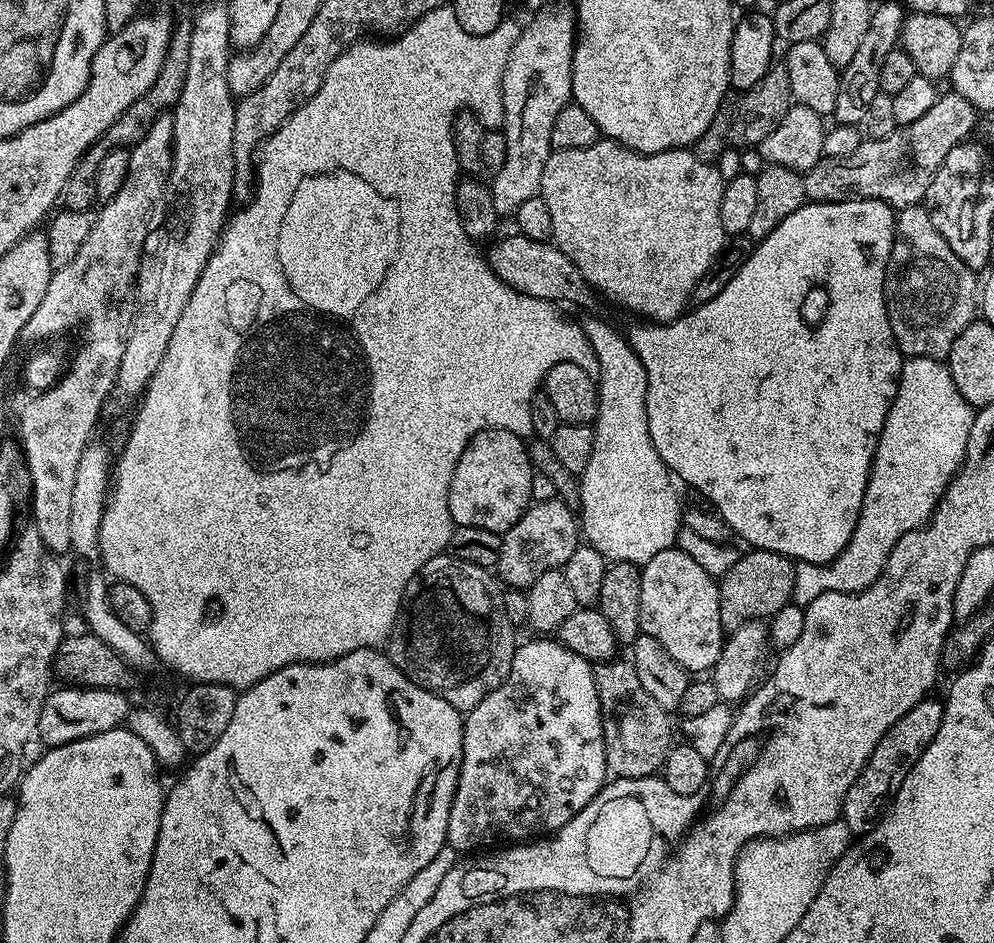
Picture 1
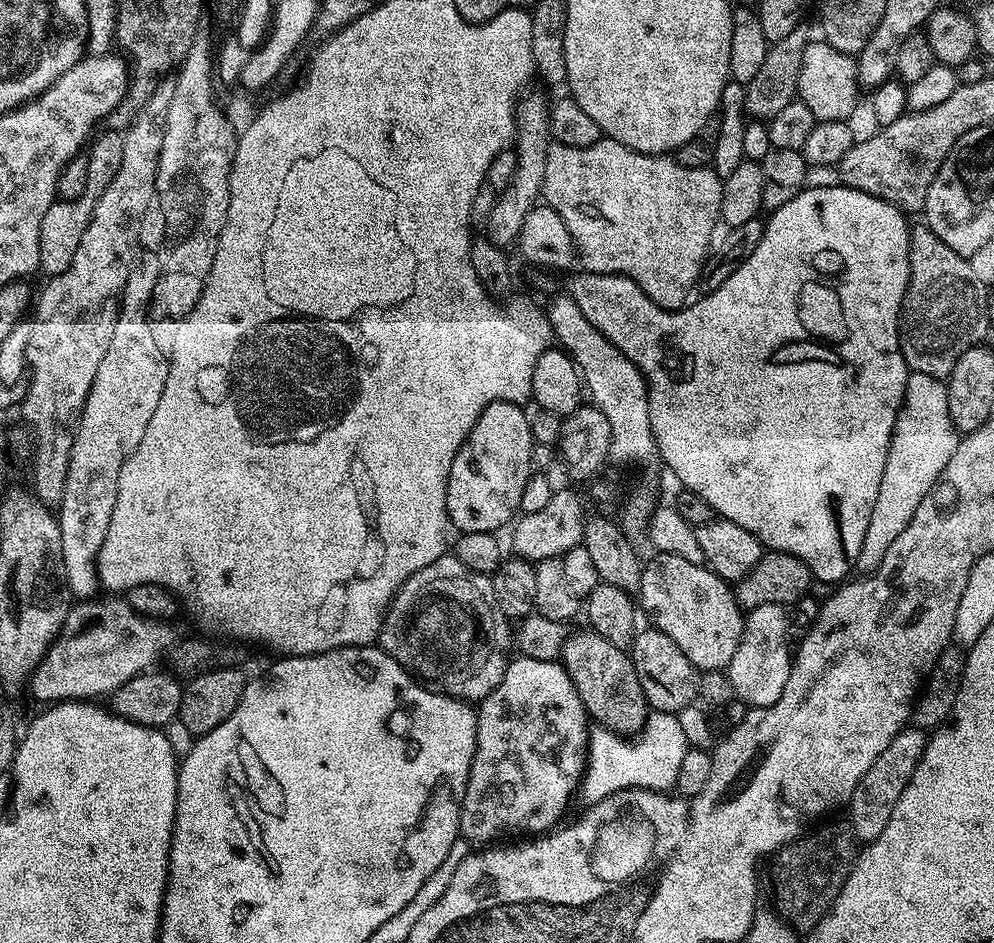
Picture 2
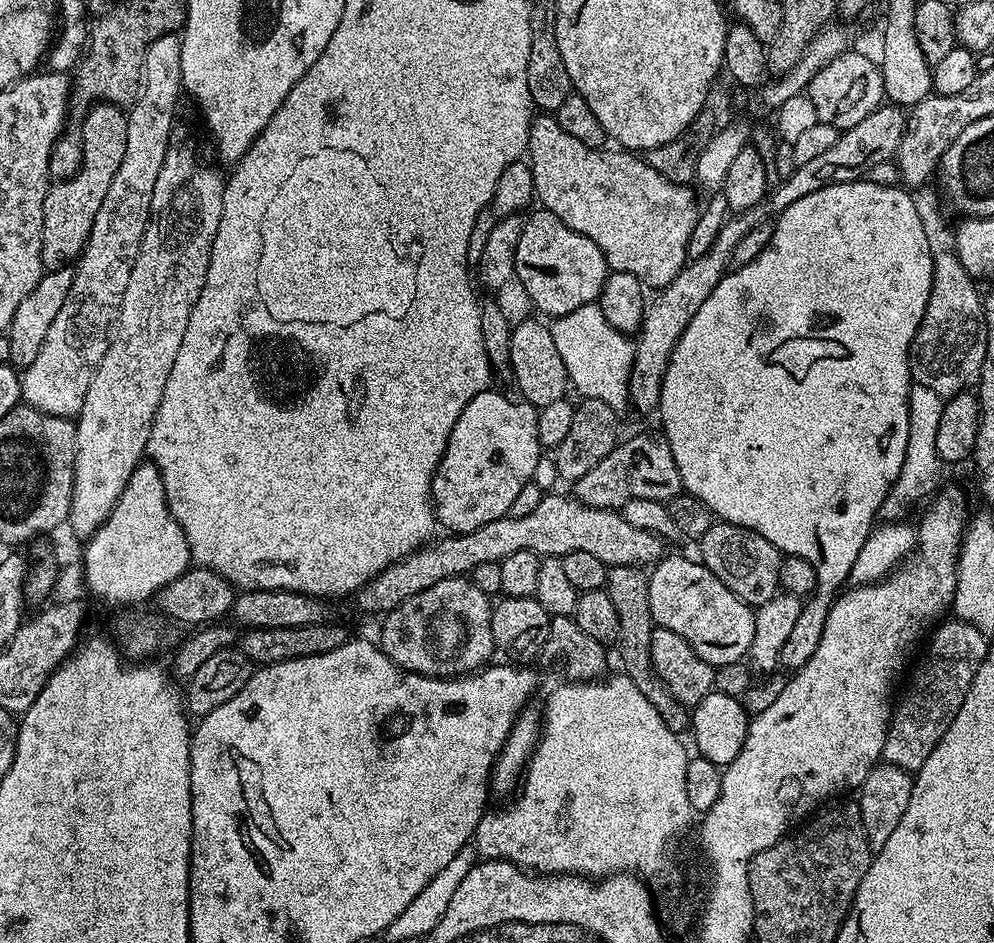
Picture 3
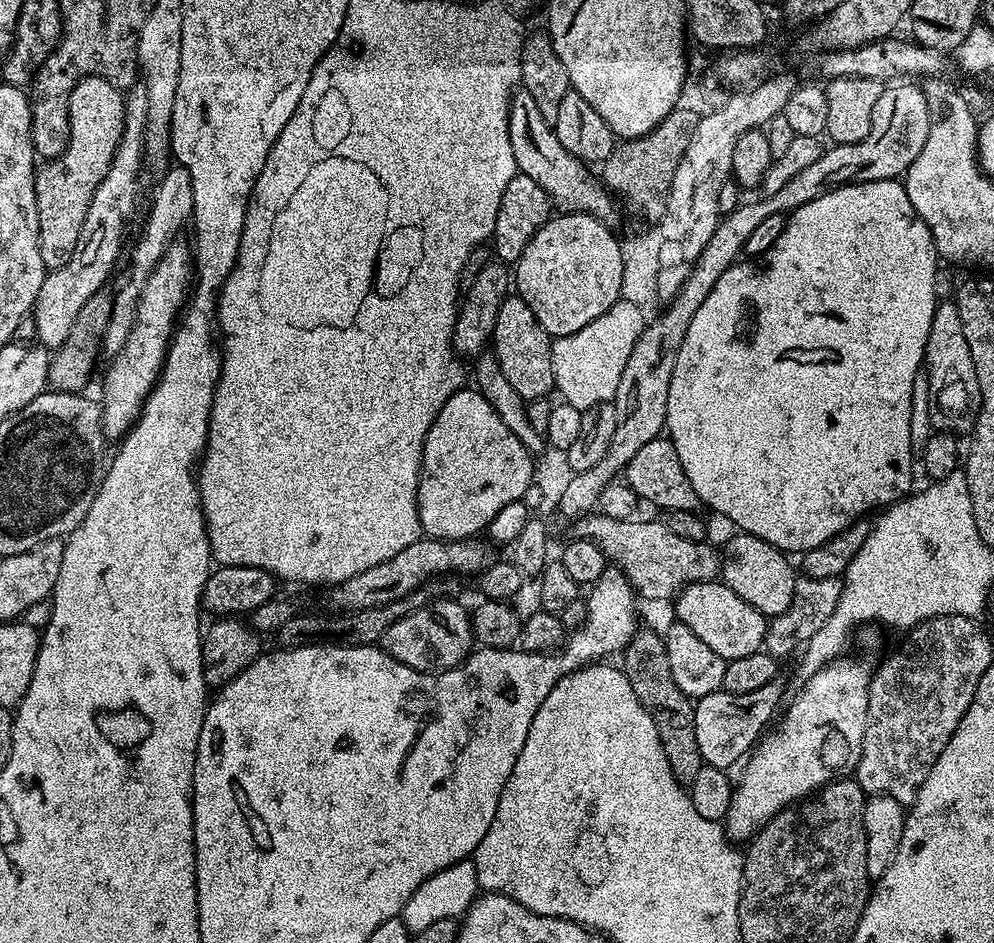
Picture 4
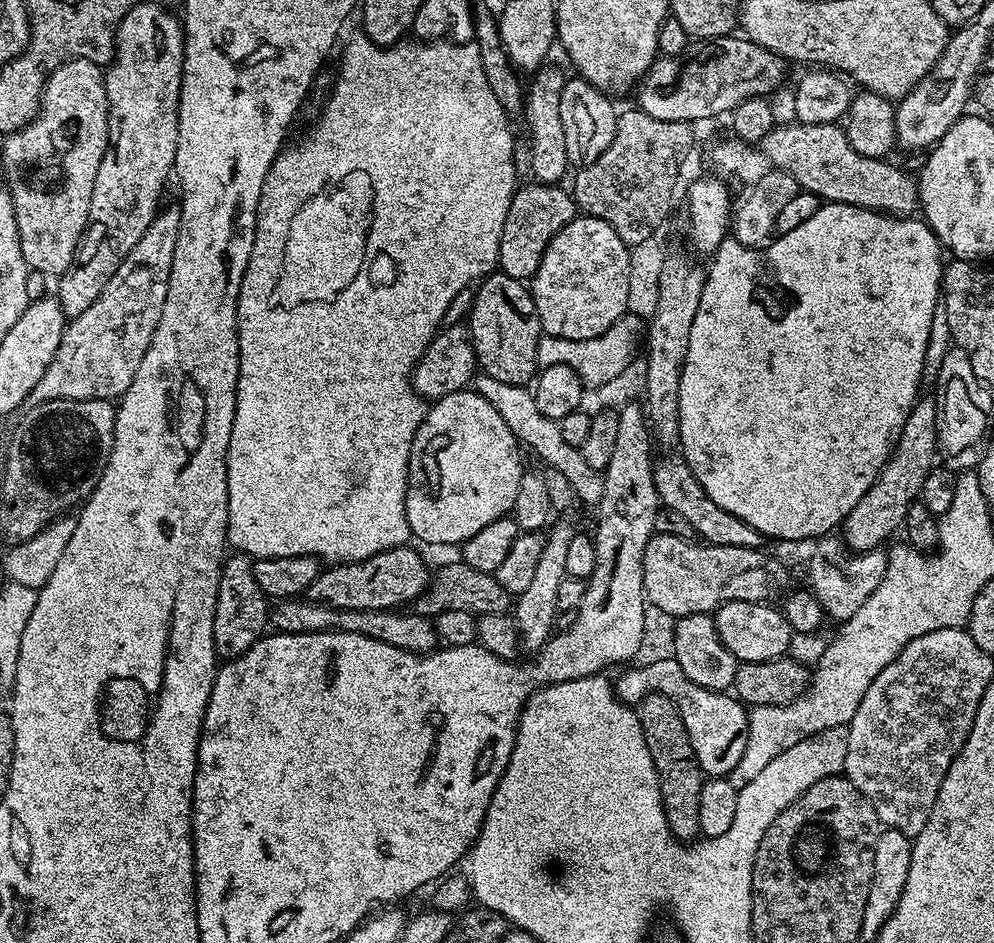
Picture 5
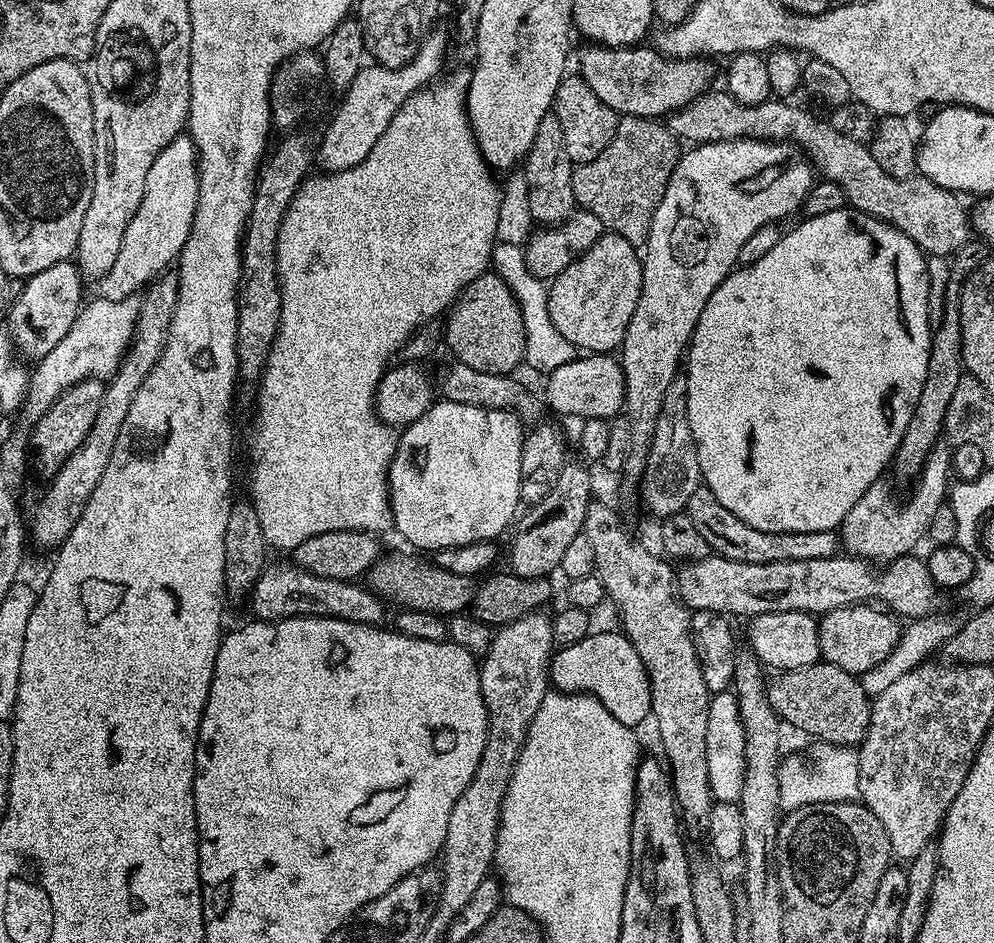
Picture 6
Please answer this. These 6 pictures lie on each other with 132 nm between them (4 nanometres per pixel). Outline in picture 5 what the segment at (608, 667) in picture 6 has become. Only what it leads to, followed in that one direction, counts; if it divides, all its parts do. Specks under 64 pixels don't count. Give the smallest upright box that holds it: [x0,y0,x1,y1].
[614,658,734,778]

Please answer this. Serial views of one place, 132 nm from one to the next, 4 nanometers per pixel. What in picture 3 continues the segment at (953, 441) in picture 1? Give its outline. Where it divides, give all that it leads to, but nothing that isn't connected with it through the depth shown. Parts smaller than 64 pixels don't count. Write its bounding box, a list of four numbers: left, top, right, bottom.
[879,383,945,521]

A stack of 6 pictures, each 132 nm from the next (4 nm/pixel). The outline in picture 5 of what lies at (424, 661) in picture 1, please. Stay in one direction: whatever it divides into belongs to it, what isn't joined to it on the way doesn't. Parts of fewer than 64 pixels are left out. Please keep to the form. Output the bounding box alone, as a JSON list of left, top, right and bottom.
[270,598,437,654]

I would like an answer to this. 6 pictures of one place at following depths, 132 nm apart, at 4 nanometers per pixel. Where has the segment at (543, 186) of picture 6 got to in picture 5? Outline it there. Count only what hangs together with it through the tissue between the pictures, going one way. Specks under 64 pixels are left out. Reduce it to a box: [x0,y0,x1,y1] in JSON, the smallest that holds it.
[522,62,570,185]

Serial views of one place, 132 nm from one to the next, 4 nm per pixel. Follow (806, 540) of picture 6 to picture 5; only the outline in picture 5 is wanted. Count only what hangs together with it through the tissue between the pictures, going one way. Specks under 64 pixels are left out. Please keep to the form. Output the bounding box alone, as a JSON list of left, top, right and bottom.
[654,455,766,549]

